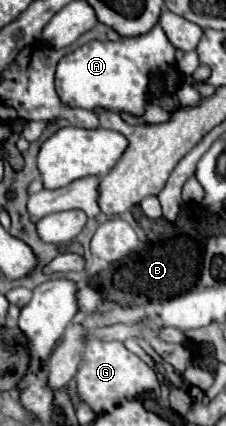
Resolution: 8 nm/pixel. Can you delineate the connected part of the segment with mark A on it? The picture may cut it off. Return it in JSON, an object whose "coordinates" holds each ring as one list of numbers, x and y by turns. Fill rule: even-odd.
{"coordinates":[[156,24,142,36,122,38,120,42,90,40,66,54,56,66,56,88,60,100,74,108,94,110,96,106,104,106,112,112,142,114,148,102,150,72,160,74,166,90,174,92,180,82,174,64,174,46,168,42,164,30]]}

